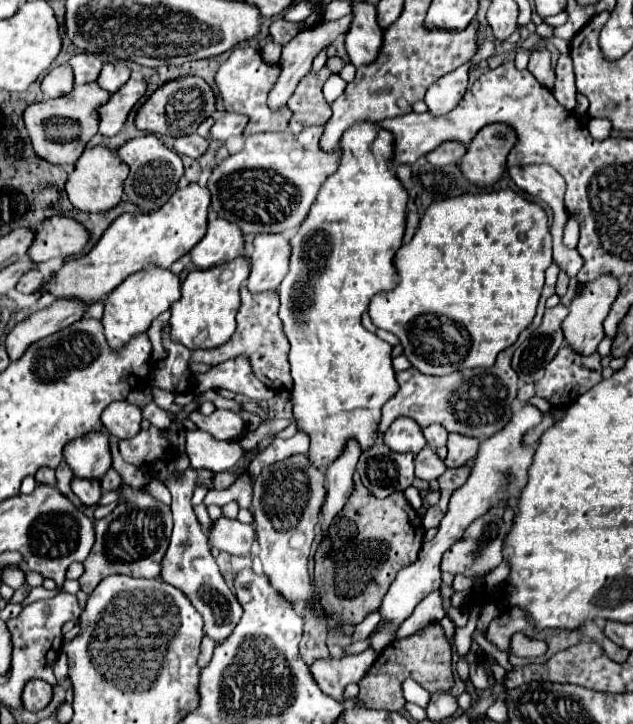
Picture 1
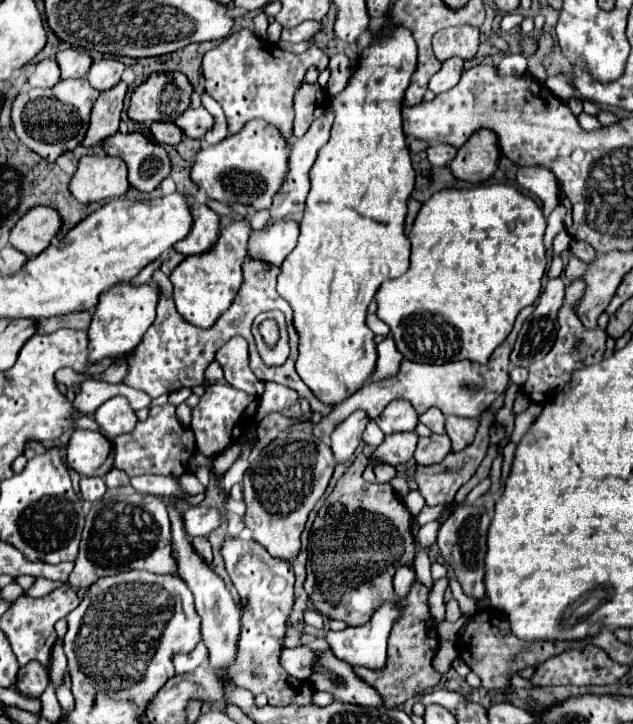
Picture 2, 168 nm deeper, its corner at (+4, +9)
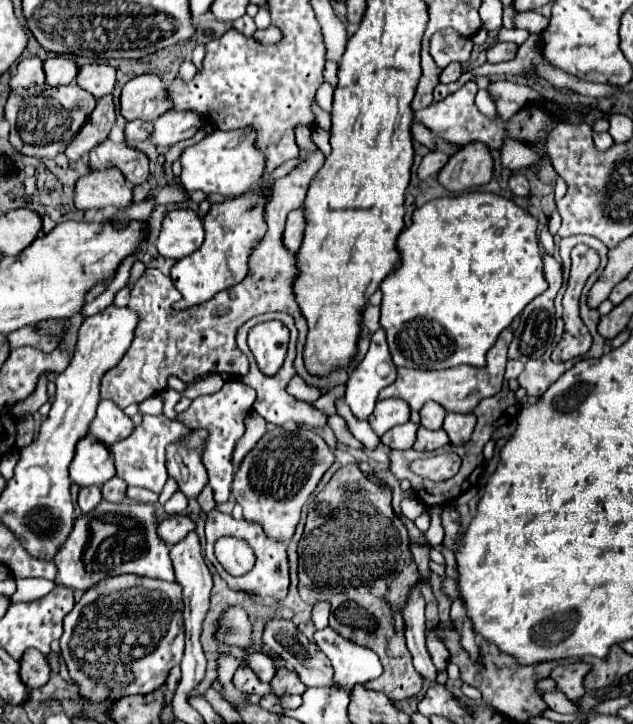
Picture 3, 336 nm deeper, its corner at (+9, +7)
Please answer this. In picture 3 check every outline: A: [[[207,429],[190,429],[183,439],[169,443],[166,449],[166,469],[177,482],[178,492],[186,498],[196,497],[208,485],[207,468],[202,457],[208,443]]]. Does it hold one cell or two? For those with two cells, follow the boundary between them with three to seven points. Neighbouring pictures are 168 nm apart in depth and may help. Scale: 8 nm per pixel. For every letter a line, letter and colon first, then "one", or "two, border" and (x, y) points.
A: one

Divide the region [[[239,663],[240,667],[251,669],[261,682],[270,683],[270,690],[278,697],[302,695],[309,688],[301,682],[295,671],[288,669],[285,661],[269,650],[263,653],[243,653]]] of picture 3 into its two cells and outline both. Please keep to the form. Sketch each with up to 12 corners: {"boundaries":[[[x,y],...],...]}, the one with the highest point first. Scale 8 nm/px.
{"boundaries":[[[277,654],[270,690],[278,697],[302,695],[309,688]],[[266,652],[243,653],[240,667],[251,669],[264,683],[275,675],[273,657]]]}

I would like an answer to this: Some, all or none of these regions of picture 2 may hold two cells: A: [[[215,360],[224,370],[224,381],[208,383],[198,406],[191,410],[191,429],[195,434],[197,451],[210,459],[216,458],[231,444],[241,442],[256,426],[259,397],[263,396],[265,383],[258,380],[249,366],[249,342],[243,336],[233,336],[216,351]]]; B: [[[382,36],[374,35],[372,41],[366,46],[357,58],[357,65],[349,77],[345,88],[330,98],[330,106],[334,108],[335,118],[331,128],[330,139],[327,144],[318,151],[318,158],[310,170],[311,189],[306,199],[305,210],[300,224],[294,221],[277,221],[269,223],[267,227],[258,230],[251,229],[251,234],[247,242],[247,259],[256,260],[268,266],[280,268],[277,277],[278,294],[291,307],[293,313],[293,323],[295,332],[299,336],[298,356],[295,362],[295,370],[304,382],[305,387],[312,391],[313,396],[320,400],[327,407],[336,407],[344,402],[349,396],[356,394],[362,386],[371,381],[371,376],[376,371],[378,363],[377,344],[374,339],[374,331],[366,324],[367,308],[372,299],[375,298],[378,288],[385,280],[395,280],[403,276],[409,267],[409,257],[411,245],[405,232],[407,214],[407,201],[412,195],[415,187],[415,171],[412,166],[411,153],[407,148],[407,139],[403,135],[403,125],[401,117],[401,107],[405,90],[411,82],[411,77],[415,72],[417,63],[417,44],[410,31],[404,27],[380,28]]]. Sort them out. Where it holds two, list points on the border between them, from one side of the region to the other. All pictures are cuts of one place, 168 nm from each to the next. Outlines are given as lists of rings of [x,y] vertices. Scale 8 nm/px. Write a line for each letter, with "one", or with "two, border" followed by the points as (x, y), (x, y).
A: two, border (222, 381), (240, 389), (257, 398)
B: two, border (299, 224), (296, 245), (285, 256), (279, 266)

